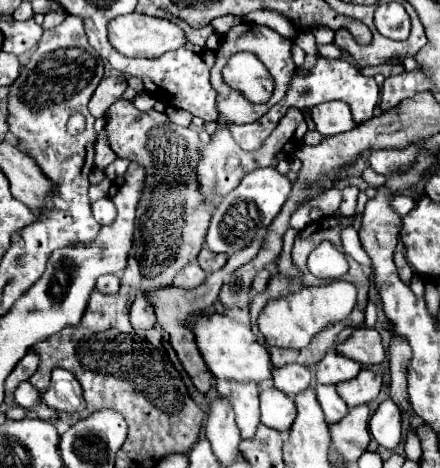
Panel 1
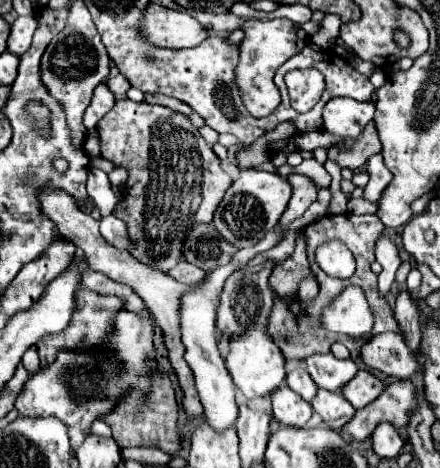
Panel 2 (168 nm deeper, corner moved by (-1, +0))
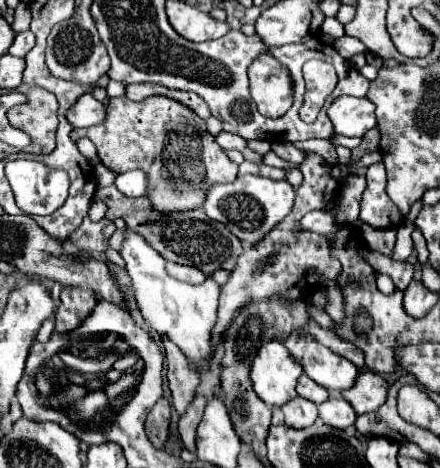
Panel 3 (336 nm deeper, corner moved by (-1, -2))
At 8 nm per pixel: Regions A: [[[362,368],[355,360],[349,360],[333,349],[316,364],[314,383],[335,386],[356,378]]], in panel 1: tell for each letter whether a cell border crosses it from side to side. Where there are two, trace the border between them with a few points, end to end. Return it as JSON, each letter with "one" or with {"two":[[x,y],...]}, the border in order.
{"A":"one"}

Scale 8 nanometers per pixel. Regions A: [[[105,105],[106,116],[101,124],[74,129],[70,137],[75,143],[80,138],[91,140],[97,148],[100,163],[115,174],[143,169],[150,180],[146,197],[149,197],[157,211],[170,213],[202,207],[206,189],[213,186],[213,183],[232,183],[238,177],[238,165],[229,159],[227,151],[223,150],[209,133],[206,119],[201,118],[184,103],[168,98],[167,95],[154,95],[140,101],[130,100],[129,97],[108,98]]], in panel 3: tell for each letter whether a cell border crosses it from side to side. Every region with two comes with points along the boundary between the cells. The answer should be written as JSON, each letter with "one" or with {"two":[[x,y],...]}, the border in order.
{"A":"one"}

